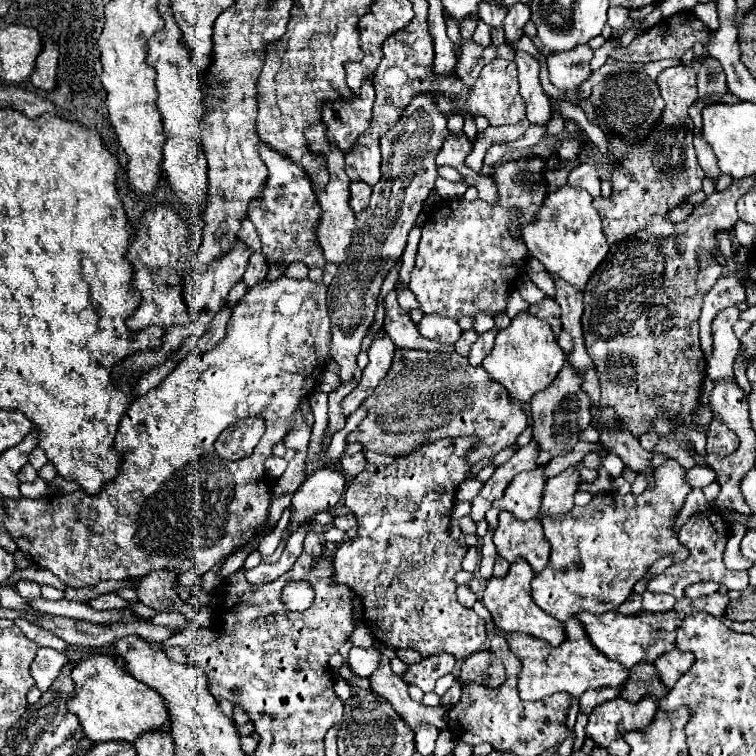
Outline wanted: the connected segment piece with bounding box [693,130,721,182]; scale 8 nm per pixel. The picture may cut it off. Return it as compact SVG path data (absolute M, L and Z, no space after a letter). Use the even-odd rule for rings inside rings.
M699 130L699 134L695 134L695 150L697 150L697 160L701 164L701 168L705 170L705 174L717 182L717 178L721 176L719 174L719 168L717 168L717 162L715 162L715 154L711 150L711 146L707 146L707 142L703 142L703 130Z

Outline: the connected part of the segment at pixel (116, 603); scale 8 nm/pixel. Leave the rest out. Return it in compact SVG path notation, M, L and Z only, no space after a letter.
M111 592L111 594L101 594L93 600L89 600L89 606L93 606L95 610L115 610L115 608L121 610L121 608L129 606L129 602L123 600L121 596L117 596L115 592Z

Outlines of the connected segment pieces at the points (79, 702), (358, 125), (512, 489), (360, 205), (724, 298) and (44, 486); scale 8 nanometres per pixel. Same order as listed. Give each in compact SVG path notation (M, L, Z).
M101 652L81 656L81 660L73 664L71 680L75 682L75 694L71 702L67 702L67 708L79 718L81 728L91 742L133 742L147 730L167 728L167 708L163 698L159 698L159 694L147 684L137 682L125 668L117 664L115 658Z
M367 80L361 86L361 94L355 96L351 102L339 108L335 108L333 104L323 104L323 122L327 126L327 134L343 154L347 154L357 138L367 130L371 122L373 102L373 84Z
M535 468L531 472L521 472L507 486L503 498L493 502L493 508L507 510L519 520L531 520L537 516L543 486L545 486L545 476L541 468Z
M351 182L351 208L355 212L365 210L371 198L371 186L365 182Z
M721 278L705 296L703 310L699 317L699 337L701 349L706 357L713 352L713 340L711 334L711 322L717 312L721 312L727 306L735 306L739 302L745 302L745 288L739 278Z
M39 476L35 482L21 484L21 494L27 498L41 498L41 496L47 496L47 492L49 492L49 484Z

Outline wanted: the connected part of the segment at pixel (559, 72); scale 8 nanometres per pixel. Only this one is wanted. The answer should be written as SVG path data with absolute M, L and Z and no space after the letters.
M583 44L563 54L549 54L547 66L549 66L549 80L551 84L565 96L567 102L579 104L579 90L581 84L591 76L589 62L593 58L593 50Z

